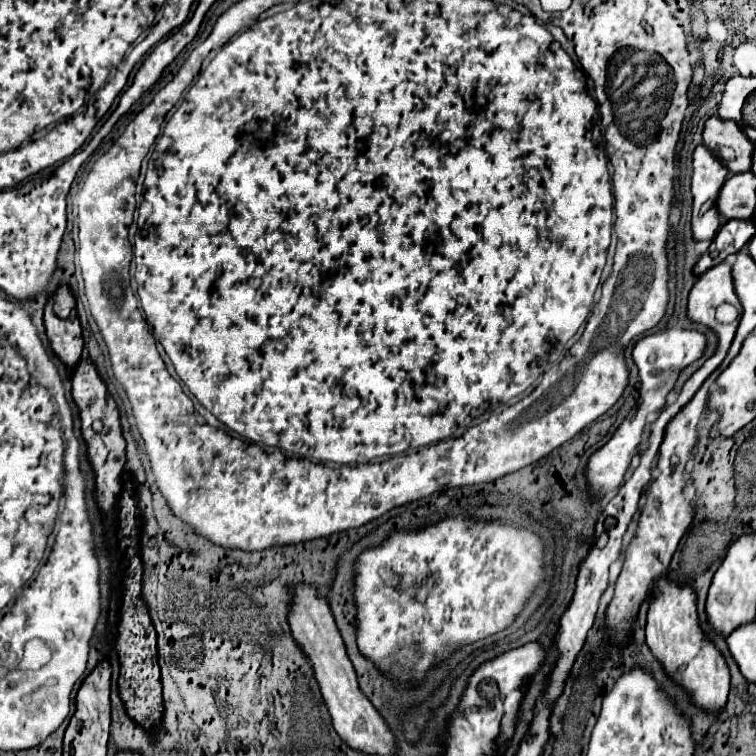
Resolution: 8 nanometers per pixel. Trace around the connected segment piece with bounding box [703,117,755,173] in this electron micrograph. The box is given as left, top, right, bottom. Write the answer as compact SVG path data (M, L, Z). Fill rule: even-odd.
M709 117L705 123L705 131L703 131L703 143L713 153L717 153L717 149L723 145L735 151L735 159L725 161L731 173L743 173L751 169L751 151L755 151L755 143L747 139L743 129L739 129L735 121L723 121L719 117Z

